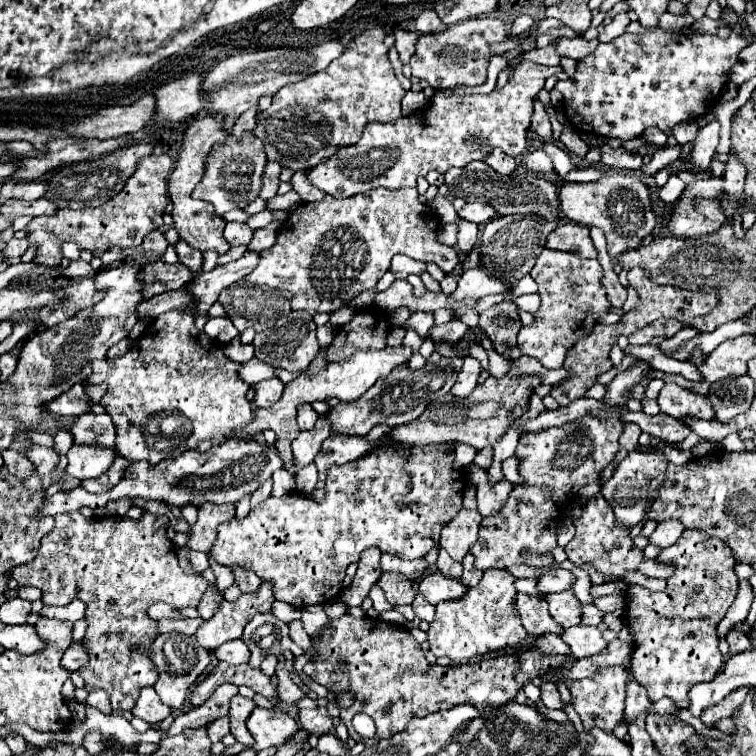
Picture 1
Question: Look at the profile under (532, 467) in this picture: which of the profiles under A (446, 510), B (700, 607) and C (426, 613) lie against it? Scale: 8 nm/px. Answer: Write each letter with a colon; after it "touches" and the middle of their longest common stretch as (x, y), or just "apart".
A: apart
B: apart
C: apart

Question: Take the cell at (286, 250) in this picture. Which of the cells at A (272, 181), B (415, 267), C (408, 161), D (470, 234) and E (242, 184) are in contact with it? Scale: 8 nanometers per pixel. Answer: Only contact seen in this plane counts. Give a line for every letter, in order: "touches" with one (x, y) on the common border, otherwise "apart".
A: apart
B: touches (408, 256)
C: touches (369, 190)
D: touches (458, 251)
E: apart

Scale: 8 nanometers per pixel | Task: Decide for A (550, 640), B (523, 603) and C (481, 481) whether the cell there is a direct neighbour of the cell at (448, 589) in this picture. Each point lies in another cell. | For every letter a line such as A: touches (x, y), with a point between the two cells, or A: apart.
A: apart
B: apart
C: apart

